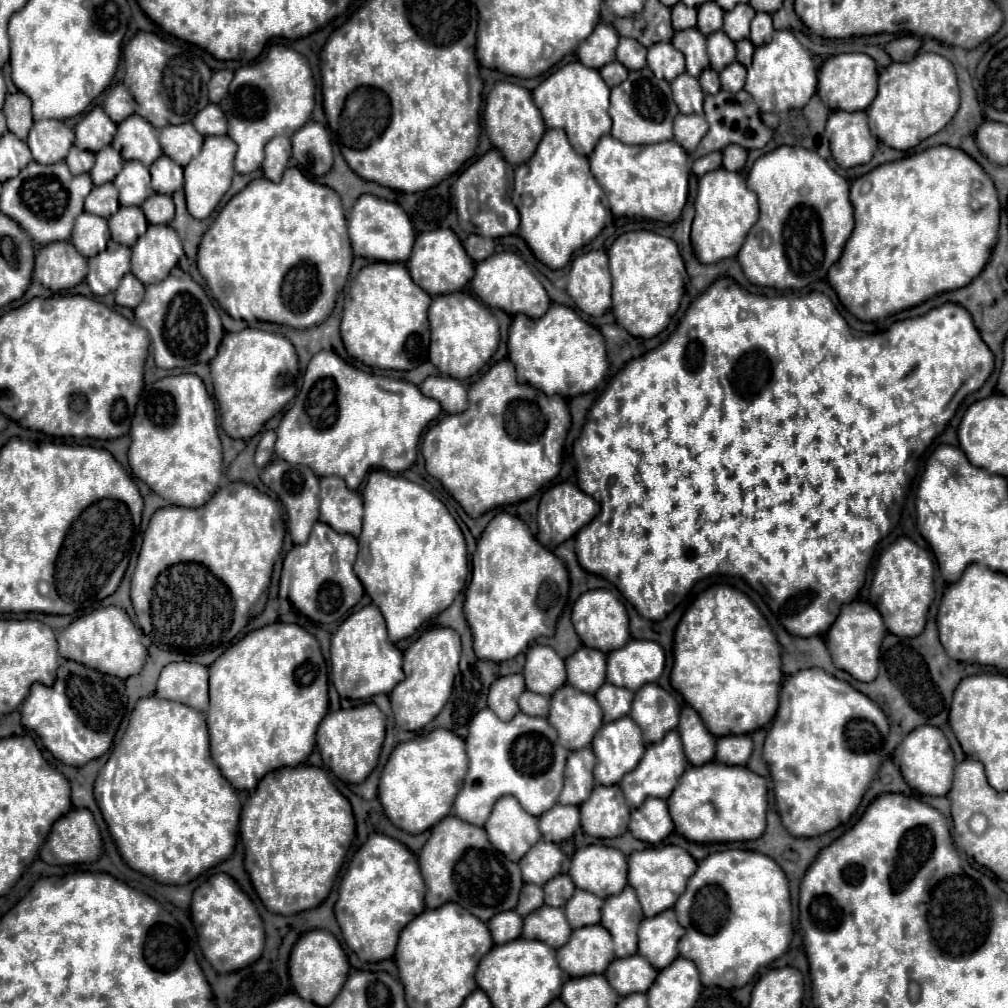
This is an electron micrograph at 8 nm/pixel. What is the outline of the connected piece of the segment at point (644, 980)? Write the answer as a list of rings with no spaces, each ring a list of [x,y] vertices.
[[[630,955],[624,959],[614,959],[610,967],[606,969],[608,983],[616,989],[618,995],[630,995],[630,993],[646,993],[650,989],[650,983],[654,983],[658,971],[642,959],[642,955]]]

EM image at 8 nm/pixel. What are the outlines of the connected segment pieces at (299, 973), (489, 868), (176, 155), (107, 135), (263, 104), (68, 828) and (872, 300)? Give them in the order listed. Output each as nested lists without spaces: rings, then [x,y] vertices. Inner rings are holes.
[[[314,929],[304,933],[296,945],[292,947],[292,955],[290,955],[290,981],[294,991],[304,999],[304,1001],[312,1001],[320,1007],[328,1007],[338,991],[342,989],[342,983],[346,981],[350,971],[348,959],[338,943],[338,939],[322,929]]]
[[[448,815],[432,827],[432,835],[418,855],[420,871],[426,881],[426,907],[438,909],[452,901],[482,921],[488,921],[498,911],[514,909],[522,889],[522,875],[518,863],[508,861],[498,853],[482,827],[470,825],[456,815]]]
[[[192,123],[168,125],[160,131],[162,151],[174,159],[180,167],[186,167],[194,155],[202,149],[204,137],[194,129]]]
[[[94,107],[84,115],[84,119],[76,125],[74,131],[76,131],[74,145],[78,149],[96,153],[112,143],[116,135],[116,123],[102,111],[102,107]]]
[[[270,45],[262,59],[234,73],[220,107],[228,119],[228,137],[238,145],[236,173],[252,173],[264,161],[264,145],[278,135],[294,135],[310,121],[316,85],[306,57],[284,45]]]
[[[72,809],[58,819],[40,849],[46,863],[92,863],[100,855],[100,833],[88,809]],[[52,847],[52,857],[50,857]]]
[[[948,145],[878,165],[852,181],[850,203],[854,207],[854,231],[840,261],[830,267],[828,281],[842,305],[860,321],[880,321],[934,295],[968,285],[984,269],[998,241],[1000,205],[992,179],[970,155]],[[974,183],[982,183],[982,187],[976,189]]]

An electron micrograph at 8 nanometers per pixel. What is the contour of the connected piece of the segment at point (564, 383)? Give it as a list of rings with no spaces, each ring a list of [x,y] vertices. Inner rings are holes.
[[[556,303],[538,319],[528,315],[514,317],[508,339],[508,359],[514,363],[520,383],[546,391],[546,395],[562,395],[564,399],[596,389],[608,371],[608,355],[600,331],[582,321],[574,309]]]

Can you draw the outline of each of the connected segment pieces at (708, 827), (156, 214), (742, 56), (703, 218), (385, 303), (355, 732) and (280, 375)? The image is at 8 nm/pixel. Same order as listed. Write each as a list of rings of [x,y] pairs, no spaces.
[[[718,761],[688,767],[668,797],[676,831],[692,843],[732,843],[758,839],[766,829],[768,787],[766,779],[748,767],[730,767]]]
[[[152,195],[150,199],[146,199],[146,203],[142,205],[142,211],[148,219],[148,223],[160,225],[160,223],[170,223],[174,219],[174,203],[170,195]]]
[[[742,39],[742,41],[736,43],[736,51],[738,51],[738,61],[740,61],[744,67],[750,67],[752,55],[754,55],[754,45],[752,45],[748,39]]]
[[[724,167],[700,177],[694,209],[692,247],[700,263],[716,263],[734,257],[740,251],[750,227],[758,221],[758,197],[746,187],[744,175],[726,171]]]
[[[368,263],[360,269],[356,279],[350,285],[342,313],[342,341],[354,359],[362,361],[368,367],[376,369],[396,369],[408,371],[428,361],[428,343],[430,343],[430,325],[428,325],[428,307],[432,297],[426,295],[406,271],[404,263]]]
[[[358,705],[352,709],[332,711],[318,725],[318,749],[324,759],[324,765],[344,783],[364,783],[370,771],[378,765],[380,749],[384,743],[384,713],[374,705]]]
[[[246,327],[238,333],[226,333],[218,355],[210,361],[210,375],[214,383],[214,395],[220,407],[220,425],[232,439],[248,441],[262,431],[264,423],[282,411],[296,395],[296,377],[298,377],[298,355],[294,345],[280,333],[268,333],[262,329]]]

